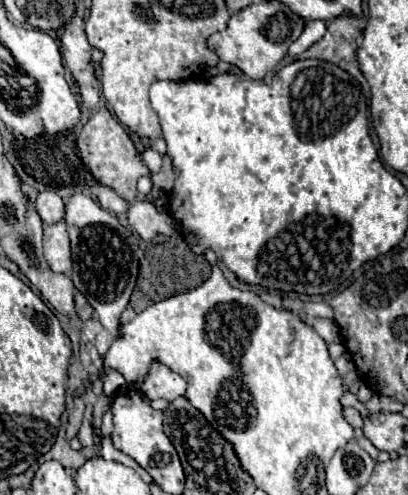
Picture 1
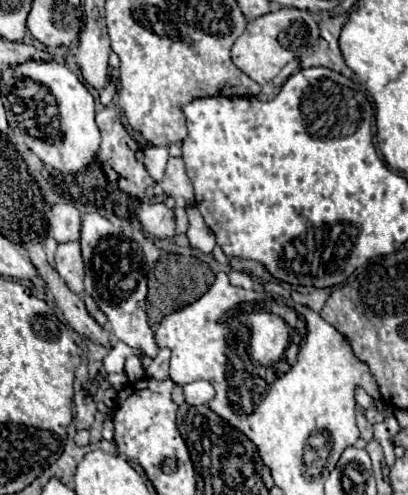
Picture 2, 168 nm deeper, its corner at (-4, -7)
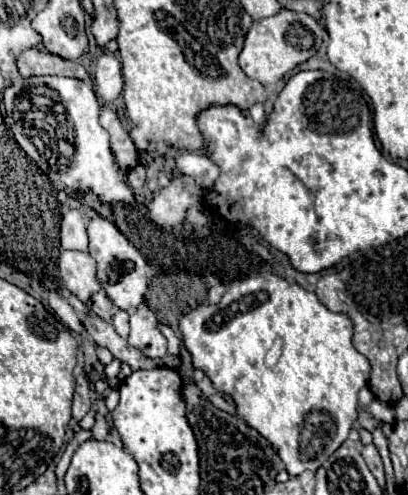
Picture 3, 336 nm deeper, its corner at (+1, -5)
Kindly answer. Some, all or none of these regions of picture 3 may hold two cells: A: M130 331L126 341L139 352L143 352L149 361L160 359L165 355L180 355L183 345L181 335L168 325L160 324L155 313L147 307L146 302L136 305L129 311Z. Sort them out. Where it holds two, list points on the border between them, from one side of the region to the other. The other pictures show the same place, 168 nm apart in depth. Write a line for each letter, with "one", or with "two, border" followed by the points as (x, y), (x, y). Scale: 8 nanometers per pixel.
A: two, border (160, 324), (158, 328), (167, 341), (168, 353)

